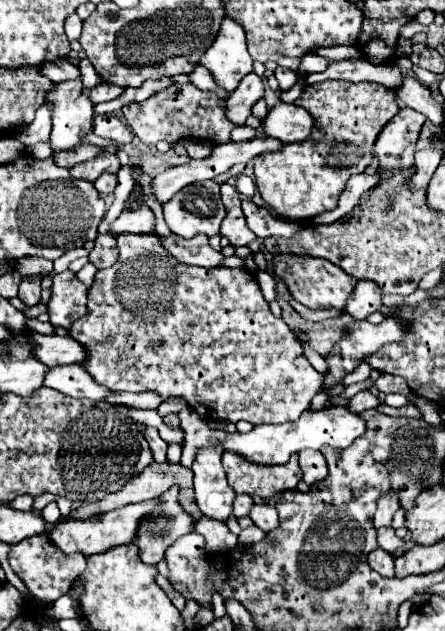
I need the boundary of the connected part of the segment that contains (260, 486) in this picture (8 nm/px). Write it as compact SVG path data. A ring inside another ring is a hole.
M226 450L222 466L226 468L228 484L236 494L272 498L284 490L294 490L302 480L296 454L282 466L254 466L254 462L246 462L244 458L238 458L238 454L230 454L230 450Z

